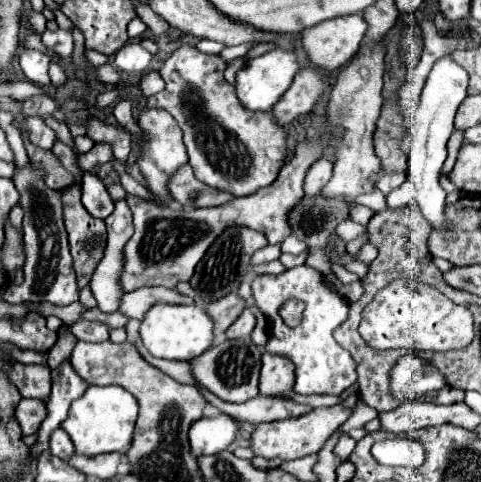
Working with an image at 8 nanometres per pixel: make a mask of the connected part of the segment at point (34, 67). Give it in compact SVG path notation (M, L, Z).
M21 48L21 52L19 52L19 66L25 72L25 76L43 86L49 84L49 76L47 76L49 62L51 62L49 56L45 56L41 52L25 50L25 48Z

